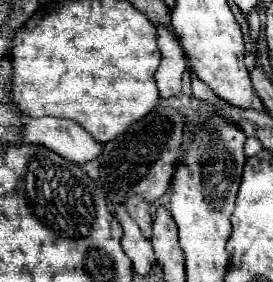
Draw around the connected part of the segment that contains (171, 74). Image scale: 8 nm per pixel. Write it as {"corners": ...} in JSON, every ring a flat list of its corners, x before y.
{"corners":[[158,26,158,46,162,52,162,62,154,78,160,90,160,98,170,98,176,96,182,88,182,74,186,70,186,60,176,38,164,26]]}

